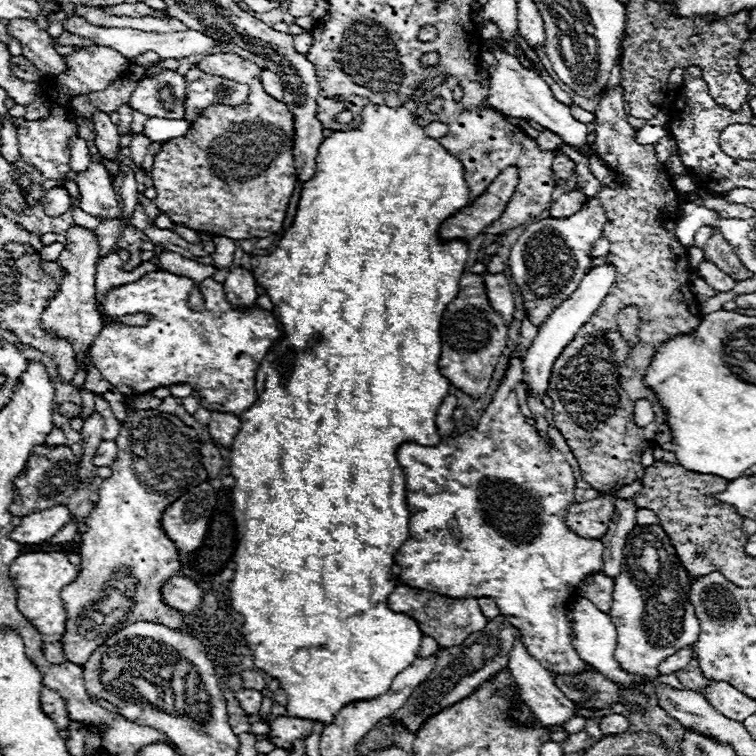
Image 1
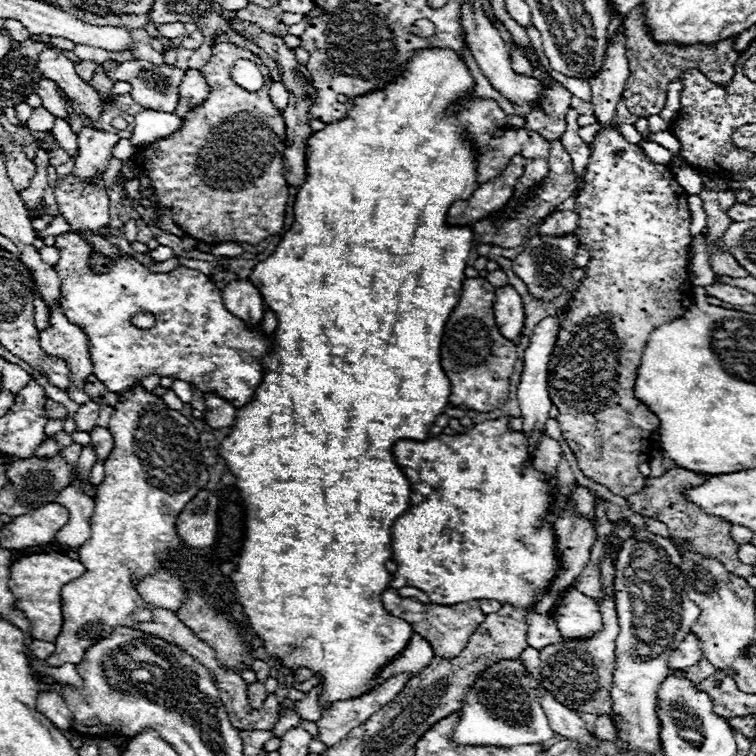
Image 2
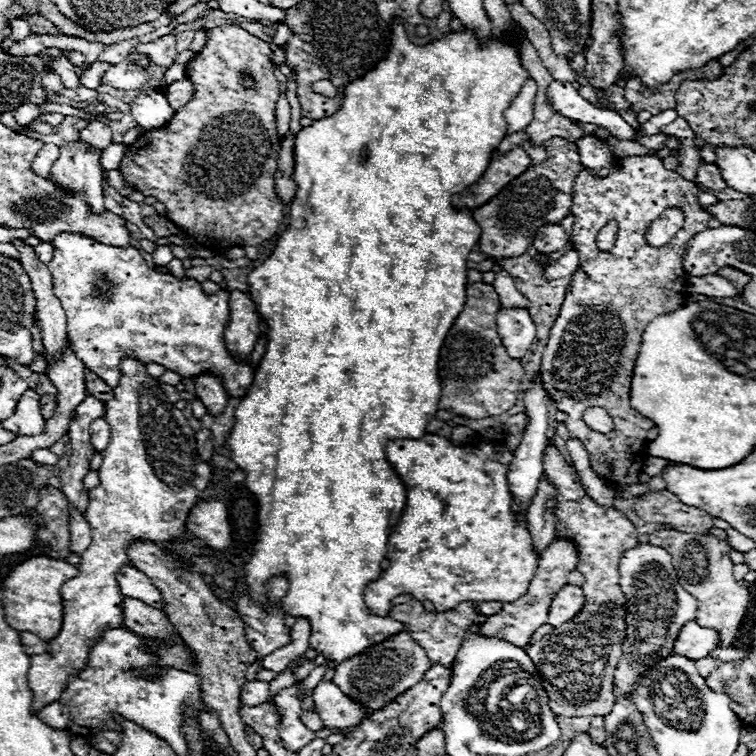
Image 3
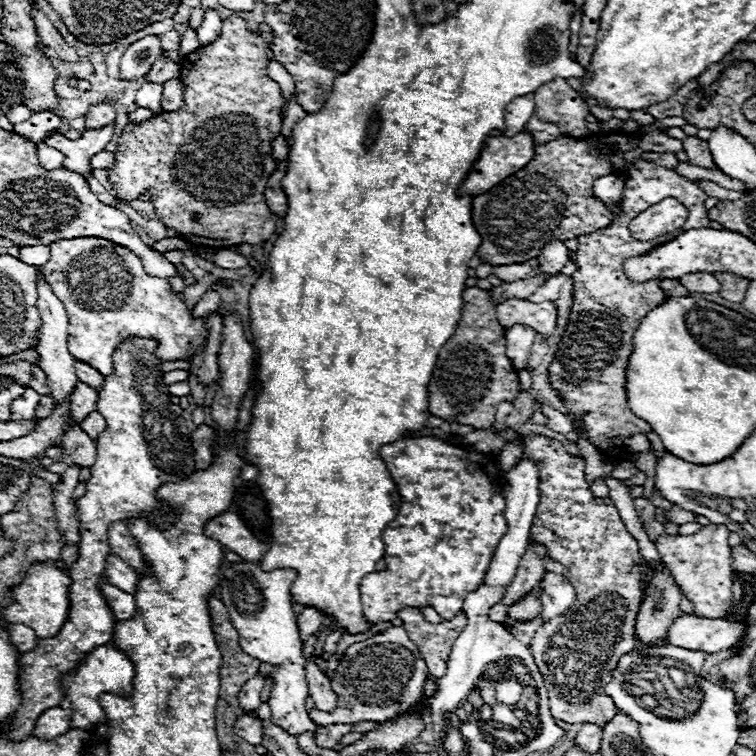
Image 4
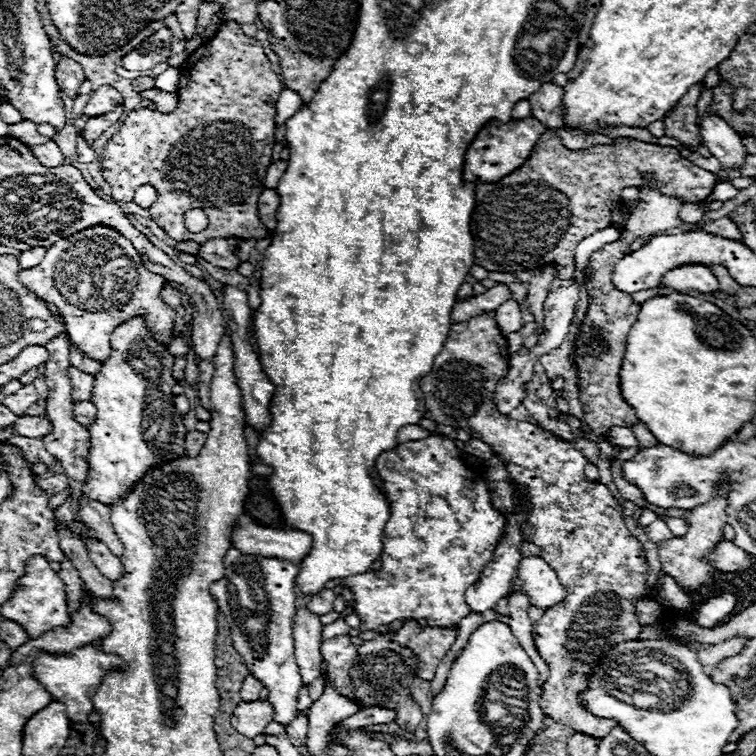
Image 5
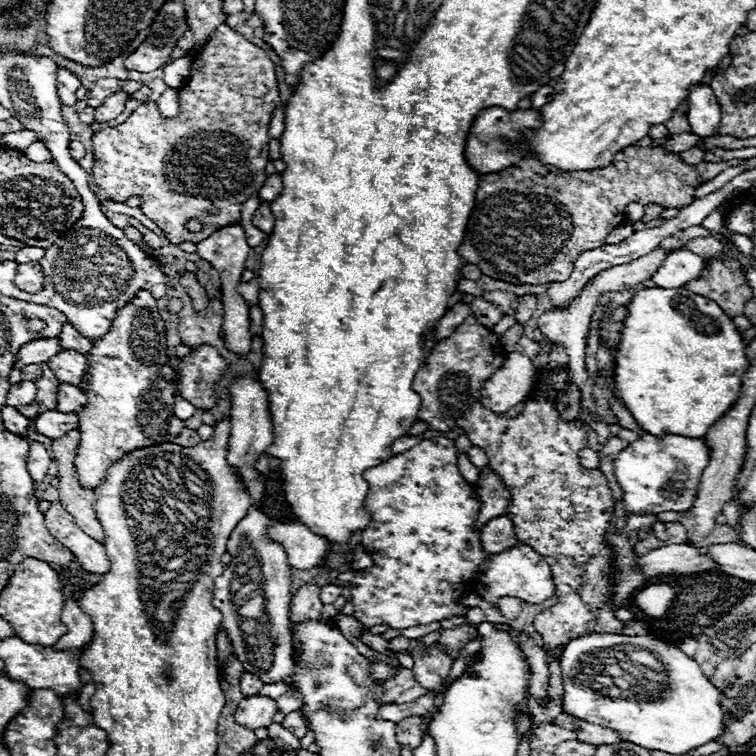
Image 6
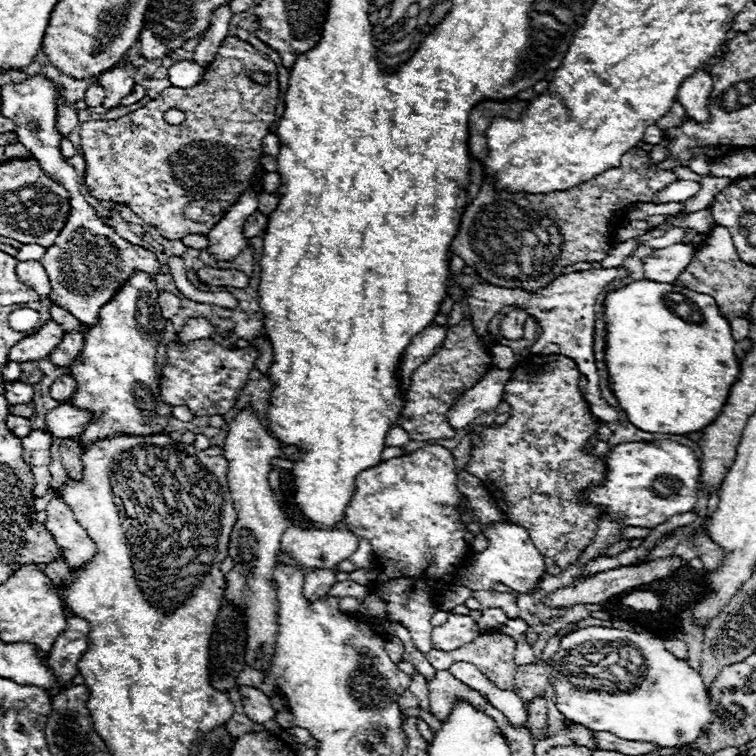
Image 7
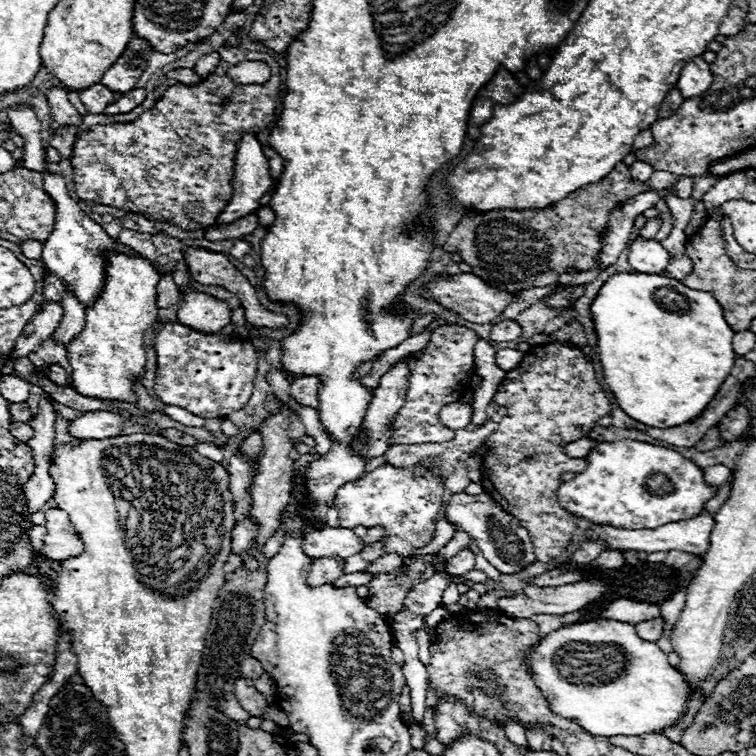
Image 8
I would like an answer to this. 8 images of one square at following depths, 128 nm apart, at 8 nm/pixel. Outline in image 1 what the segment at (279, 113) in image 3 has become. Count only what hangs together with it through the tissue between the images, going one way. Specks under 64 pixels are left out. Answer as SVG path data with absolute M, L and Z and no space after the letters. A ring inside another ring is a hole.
M262 68L262 72L260 72L260 82L264 84L264 90L266 90L270 96L274 96L276 100L282 100L282 82L280 82L278 74L274 74L274 72L268 70L268 68Z

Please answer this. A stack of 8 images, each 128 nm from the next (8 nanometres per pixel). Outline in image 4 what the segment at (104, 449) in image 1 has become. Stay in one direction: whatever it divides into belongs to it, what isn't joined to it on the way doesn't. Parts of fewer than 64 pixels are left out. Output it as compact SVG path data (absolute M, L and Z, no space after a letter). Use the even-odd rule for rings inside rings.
M92 412L92 414L84 420L82 428L84 428L84 432L96 442L98 436L106 430L106 420L104 420L104 416L100 416L98 412Z

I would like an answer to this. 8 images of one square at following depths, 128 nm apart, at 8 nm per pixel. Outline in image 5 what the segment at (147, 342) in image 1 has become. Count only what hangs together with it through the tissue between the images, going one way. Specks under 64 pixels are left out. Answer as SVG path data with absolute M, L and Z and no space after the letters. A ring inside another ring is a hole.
M86 228L86 232L78 232L66 240L58 240L54 246L46 250L46 258L40 266L32 270L22 272L22 282L28 284L42 300L50 300L60 308L60 314L66 318L68 324L68 336L72 344L76 344L86 356L92 360L104 362L110 356L110 334L116 326L122 322L128 322L136 316L144 316L144 324L158 340L158 344L166 346L166 340L174 334L174 308L164 304L160 300L160 290L164 288L164 278L158 274L152 274L144 268L142 258L134 250L134 246L124 238L118 236L118 232L110 228Z

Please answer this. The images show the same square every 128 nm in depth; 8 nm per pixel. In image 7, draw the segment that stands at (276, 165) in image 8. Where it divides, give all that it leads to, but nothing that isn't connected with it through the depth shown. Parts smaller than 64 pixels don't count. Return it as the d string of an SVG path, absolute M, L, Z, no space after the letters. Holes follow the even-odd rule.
M270 132L264 142L262 142L262 148L264 148L264 154L270 154L270 156L278 156L278 150L280 150L280 138Z

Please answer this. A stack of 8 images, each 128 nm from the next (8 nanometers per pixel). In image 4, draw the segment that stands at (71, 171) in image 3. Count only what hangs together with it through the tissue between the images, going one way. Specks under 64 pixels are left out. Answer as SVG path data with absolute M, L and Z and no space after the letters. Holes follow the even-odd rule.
M110 124L102 130L84 130L82 138L78 138L78 140L68 140L64 136L52 136L52 138L46 138L44 142L48 146L60 150L66 156L62 162L64 168L68 168L88 180L88 176L92 174L90 158L106 148L106 144L112 138L112 132L114 132L114 126Z

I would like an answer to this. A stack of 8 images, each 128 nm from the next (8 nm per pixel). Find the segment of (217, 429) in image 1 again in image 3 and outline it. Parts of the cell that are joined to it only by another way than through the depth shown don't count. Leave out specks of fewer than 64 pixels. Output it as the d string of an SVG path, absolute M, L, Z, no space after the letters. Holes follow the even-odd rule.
M202 374L194 378L194 384L196 384L196 396L206 406L206 410L212 416L220 416L228 404L228 396L220 378L212 374Z

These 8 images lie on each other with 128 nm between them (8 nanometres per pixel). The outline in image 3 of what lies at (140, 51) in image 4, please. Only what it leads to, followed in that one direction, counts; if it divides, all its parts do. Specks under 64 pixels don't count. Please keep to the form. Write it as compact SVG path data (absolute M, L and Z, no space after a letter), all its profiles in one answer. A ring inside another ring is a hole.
M130 54L120 64L102 74L102 84L118 90L142 90L148 82L148 66L150 64L146 60L146 54Z

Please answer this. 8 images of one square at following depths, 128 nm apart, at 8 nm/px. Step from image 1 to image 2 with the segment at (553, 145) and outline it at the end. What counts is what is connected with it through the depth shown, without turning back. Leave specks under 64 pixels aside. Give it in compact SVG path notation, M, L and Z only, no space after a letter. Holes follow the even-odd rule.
M554 80L552 88L544 88L544 102L532 108L532 112L526 116L524 128L540 134L548 142L560 140L566 130L564 114L568 106L570 106L570 92L566 92L566 88Z

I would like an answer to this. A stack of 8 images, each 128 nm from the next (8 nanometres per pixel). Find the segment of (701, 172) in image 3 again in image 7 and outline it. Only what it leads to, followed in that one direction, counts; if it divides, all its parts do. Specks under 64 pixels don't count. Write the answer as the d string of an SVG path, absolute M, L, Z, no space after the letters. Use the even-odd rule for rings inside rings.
M674 104L670 116L664 116L662 120L658 120L658 126L660 126L662 130L672 130L672 128L678 128L680 124L684 124L686 120L688 120L688 118L686 118L684 108L682 108L680 104Z

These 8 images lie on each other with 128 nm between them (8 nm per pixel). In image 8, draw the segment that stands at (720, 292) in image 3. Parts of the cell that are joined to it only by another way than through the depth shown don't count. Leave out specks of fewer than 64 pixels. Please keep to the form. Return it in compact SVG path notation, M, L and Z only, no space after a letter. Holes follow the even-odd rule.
M636 238L630 244L630 266L642 274L664 274L670 264L670 252L656 240Z

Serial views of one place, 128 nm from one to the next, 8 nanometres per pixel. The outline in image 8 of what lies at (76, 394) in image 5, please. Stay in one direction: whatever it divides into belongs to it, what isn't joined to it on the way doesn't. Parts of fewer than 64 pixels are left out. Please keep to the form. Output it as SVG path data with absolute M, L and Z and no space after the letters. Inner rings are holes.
M70 292L64 294L62 308L64 308L64 316L62 316L62 322L58 326L58 332L54 332L54 340L68 346L70 340L84 330L86 310Z

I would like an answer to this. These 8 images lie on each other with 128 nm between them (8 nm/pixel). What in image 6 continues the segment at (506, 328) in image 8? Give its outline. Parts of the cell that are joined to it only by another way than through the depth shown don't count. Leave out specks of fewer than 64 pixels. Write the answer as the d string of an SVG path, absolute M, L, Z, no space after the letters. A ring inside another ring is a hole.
M524 294L524 296L520 296L518 310L516 310L516 320L518 320L518 324L526 324L526 322L532 318L532 314L536 312L536 306L538 306L538 302L536 302L536 296L534 296L534 294Z

